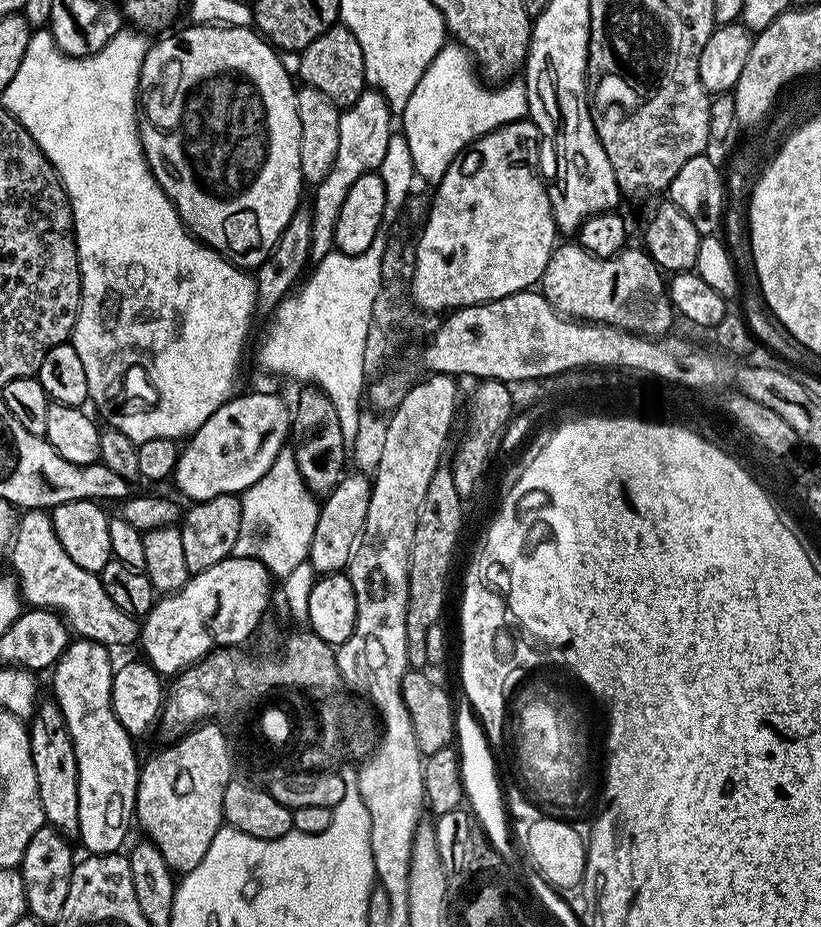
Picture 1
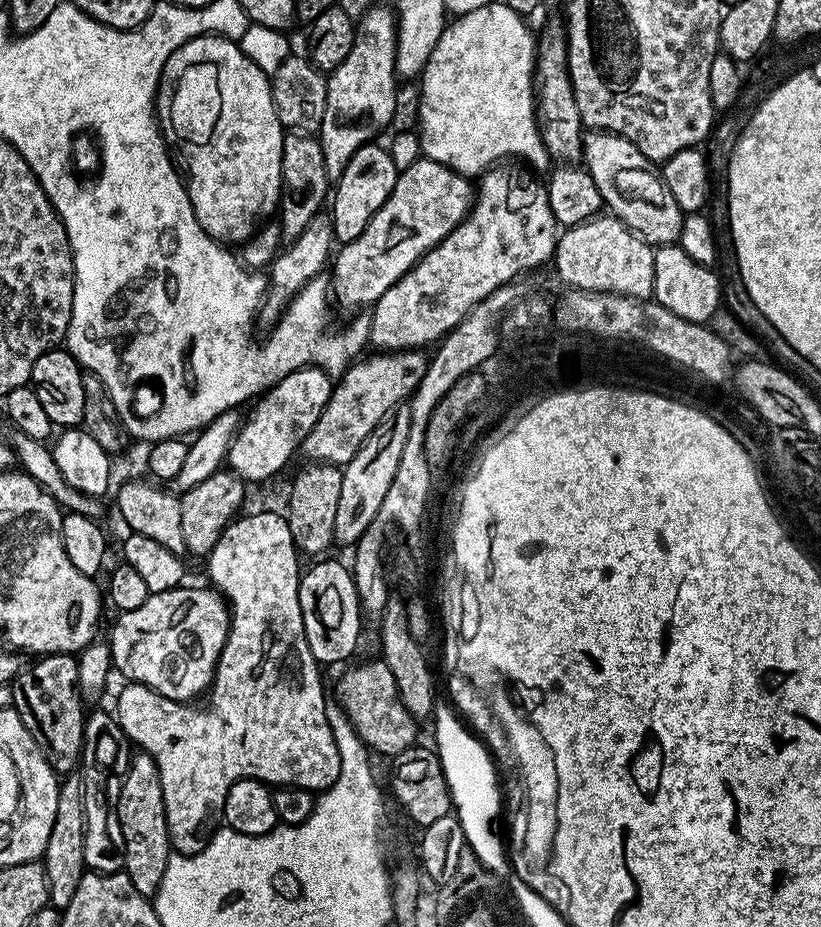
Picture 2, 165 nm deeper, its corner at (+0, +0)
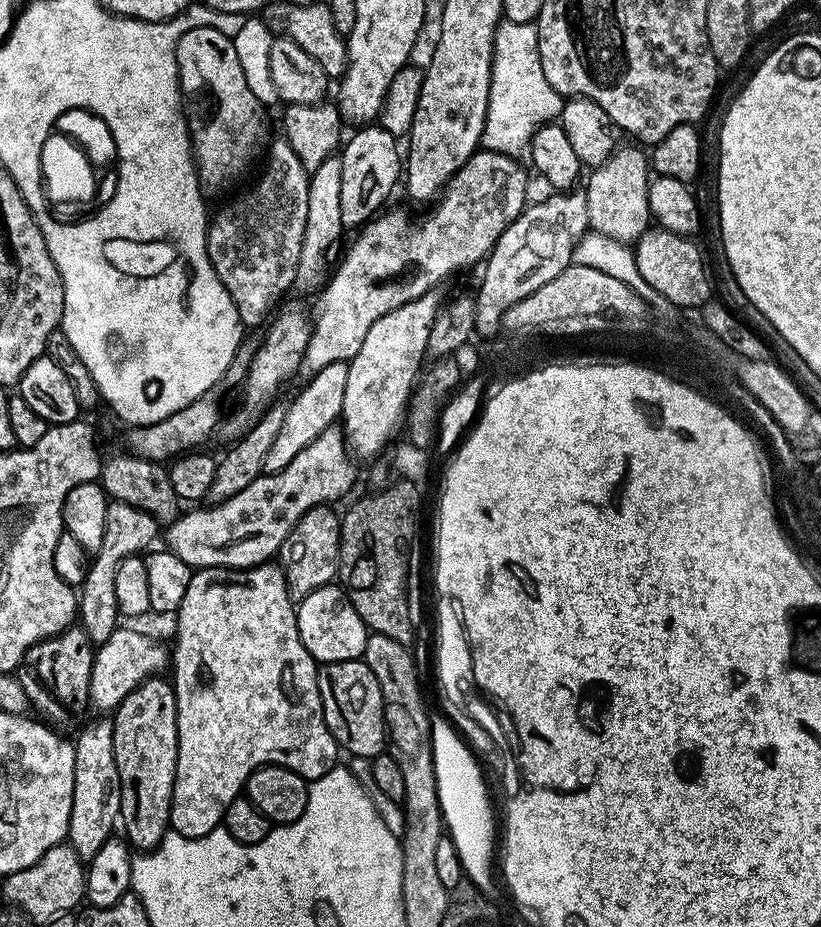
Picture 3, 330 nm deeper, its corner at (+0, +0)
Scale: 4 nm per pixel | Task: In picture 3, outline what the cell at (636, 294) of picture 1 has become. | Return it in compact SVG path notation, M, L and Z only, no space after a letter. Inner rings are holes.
M617 147L608 160L591 169L587 173L588 188L583 189L589 229L629 246L635 245L636 239L650 227L648 215L650 160L643 147L632 147L636 148Z

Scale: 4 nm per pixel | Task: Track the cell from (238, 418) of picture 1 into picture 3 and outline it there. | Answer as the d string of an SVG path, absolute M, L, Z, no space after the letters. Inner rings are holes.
M334 362L326 366L317 376L311 377L308 384L293 400L288 404L288 413L282 422L282 430L278 430L278 438L274 438L274 446L264 455L264 472L277 472L286 466L290 466L292 459L322 430L326 430L330 425L337 423L341 419L342 398L346 398L346 374L348 365L345 362Z

